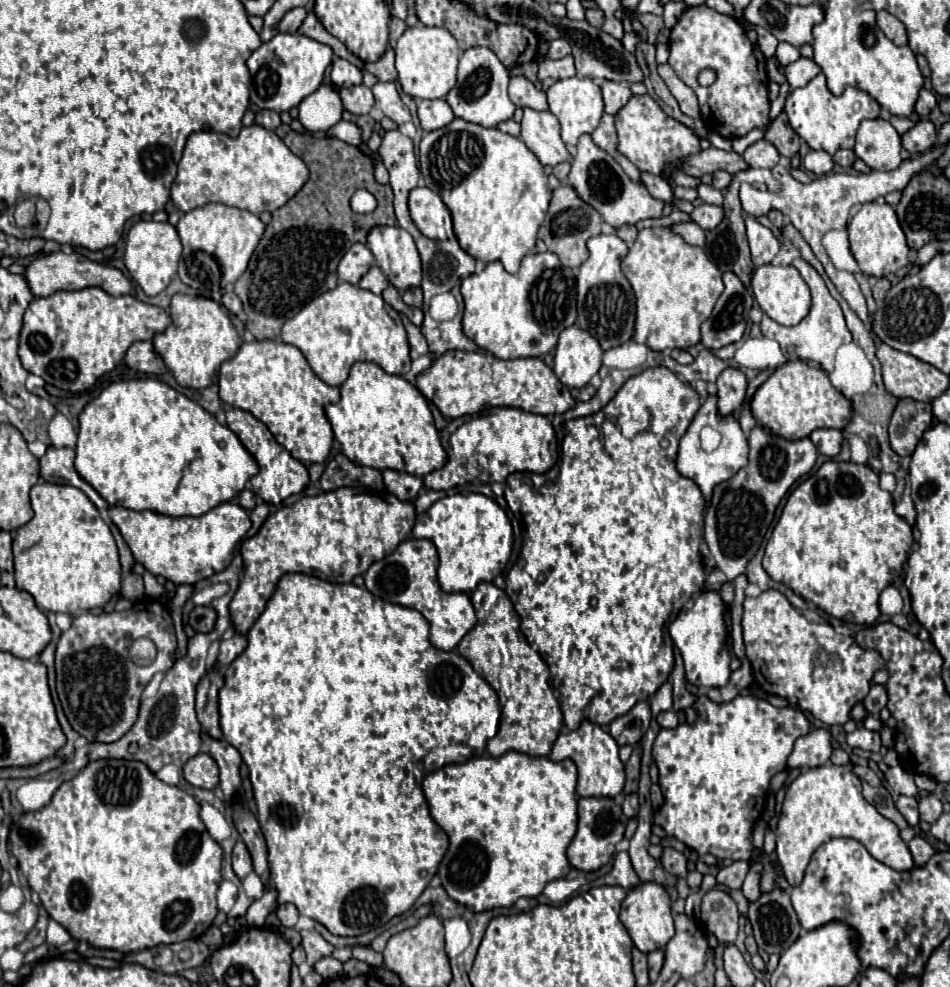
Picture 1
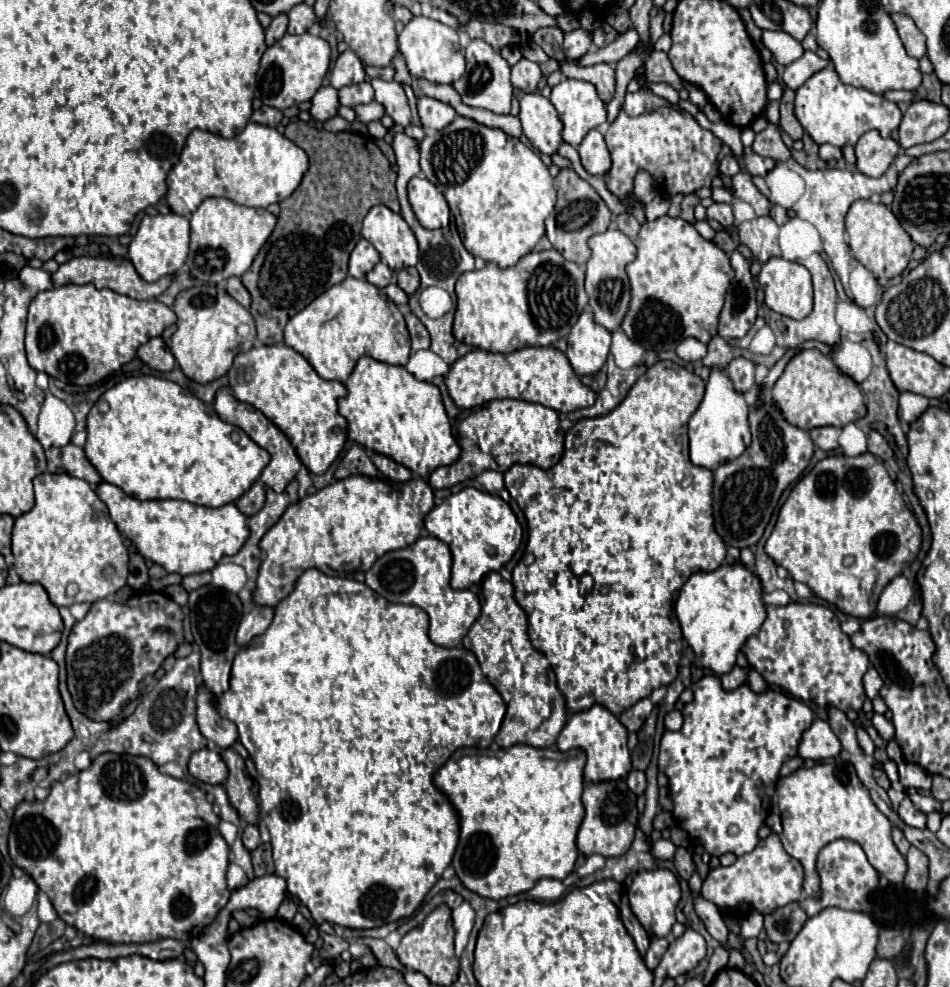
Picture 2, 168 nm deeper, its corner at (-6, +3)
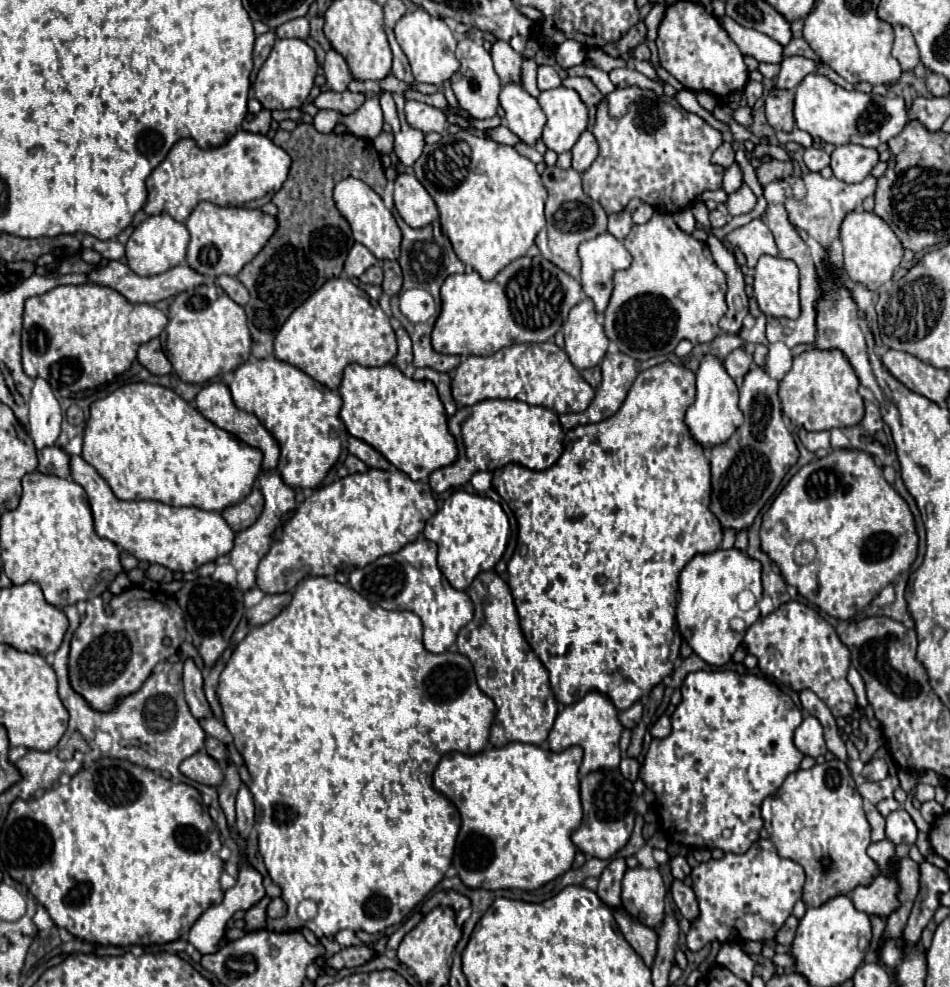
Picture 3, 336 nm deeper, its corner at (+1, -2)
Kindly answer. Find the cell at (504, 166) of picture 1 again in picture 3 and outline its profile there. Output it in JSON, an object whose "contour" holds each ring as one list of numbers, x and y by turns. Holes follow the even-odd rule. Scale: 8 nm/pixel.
{"contour":[[458,131,456,135,444,133,438,143,424,147,424,153,414,163,414,173,436,201,442,229,448,235,454,253,464,265,470,265,486,281,494,279,496,273,500,273,514,259,524,257,526,251,534,245,538,231,546,225,546,189,540,181,536,165,530,159,518,155,514,147,500,145,492,139,474,137,468,131]]}

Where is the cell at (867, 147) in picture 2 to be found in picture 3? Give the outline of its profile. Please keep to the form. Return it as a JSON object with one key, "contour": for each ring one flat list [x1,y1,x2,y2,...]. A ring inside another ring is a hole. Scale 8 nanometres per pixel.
{"contour":[[840,145,832,153,832,171,844,183,860,183,878,163,878,151,862,145]]}

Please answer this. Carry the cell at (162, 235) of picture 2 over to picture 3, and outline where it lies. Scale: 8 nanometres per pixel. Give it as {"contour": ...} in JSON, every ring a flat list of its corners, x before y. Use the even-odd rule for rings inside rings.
{"contour":[[160,213,160,215,152,215,146,217,130,235,128,243,126,243,126,259,128,259,128,267,136,273,136,275,158,275,164,273,180,263,186,261,186,247,190,241,190,233,186,229,184,223,174,221,168,213]]}

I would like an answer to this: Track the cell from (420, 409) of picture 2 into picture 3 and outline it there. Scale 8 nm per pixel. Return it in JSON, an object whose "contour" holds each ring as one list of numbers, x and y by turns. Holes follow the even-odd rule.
{"contour":[[348,365,338,387,344,401,340,419,348,433,382,453,412,481,428,481,430,473,454,463,456,441,448,431,448,417,432,381,406,377,396,365,382,367]]}

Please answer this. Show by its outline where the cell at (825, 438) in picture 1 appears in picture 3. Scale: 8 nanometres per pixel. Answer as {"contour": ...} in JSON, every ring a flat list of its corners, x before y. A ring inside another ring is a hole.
{"contour":[[800,429,798,437,800,437,802,445,812,453,818,451,818,449,830,449,830,433,828,431,806,431,806,429]]}

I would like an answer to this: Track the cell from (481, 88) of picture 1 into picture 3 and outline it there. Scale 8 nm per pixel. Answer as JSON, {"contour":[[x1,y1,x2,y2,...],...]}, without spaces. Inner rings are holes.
{"contour":[[462,37,458,41,456,57,460,61,460,69,450,77,450,83,452,83,452,91,454,91,460,107,466,109,472,117,478,117,478,119,494,117,496,115,496,109,500,105,498,103,498,93,502,89,502,83,496,77,496,71,494,71,490,53,478,41,474,41,470,37]]}

